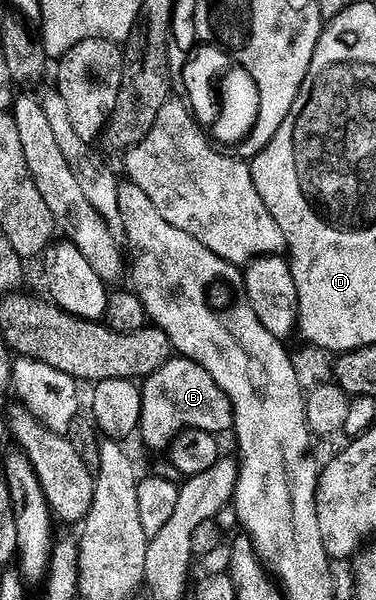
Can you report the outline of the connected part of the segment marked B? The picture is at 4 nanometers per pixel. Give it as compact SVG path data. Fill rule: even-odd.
M174 356L167 365L144 379L141 404L147 404L147 416L157 416L163 408L171 416L171 436L184 430L202 430L224 436L233 430L233 405L229 397L215 384L212 376L187 356Z

